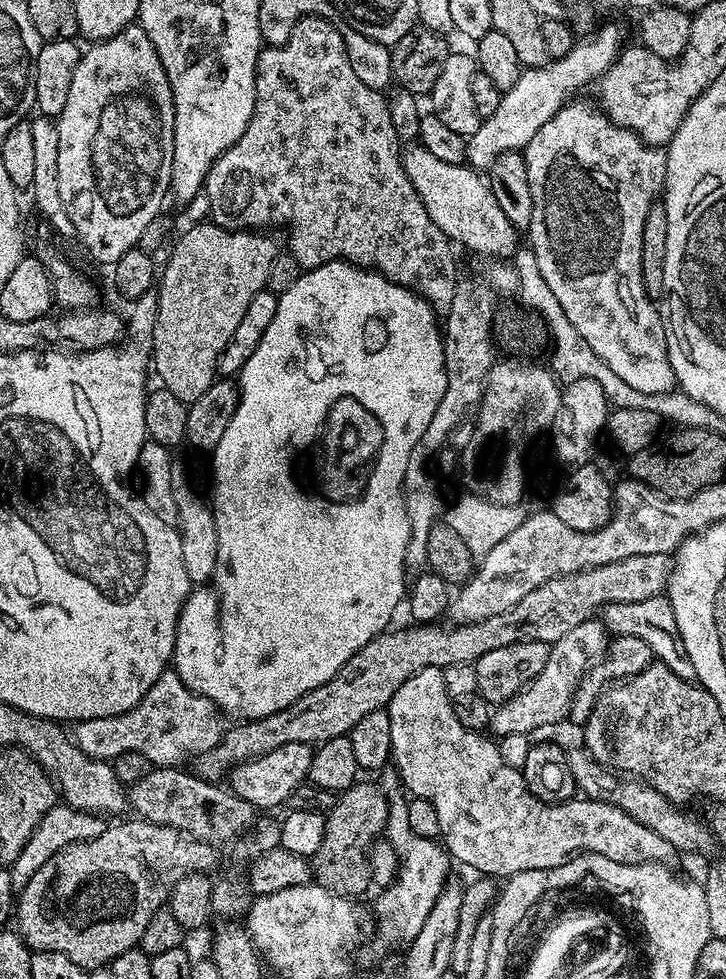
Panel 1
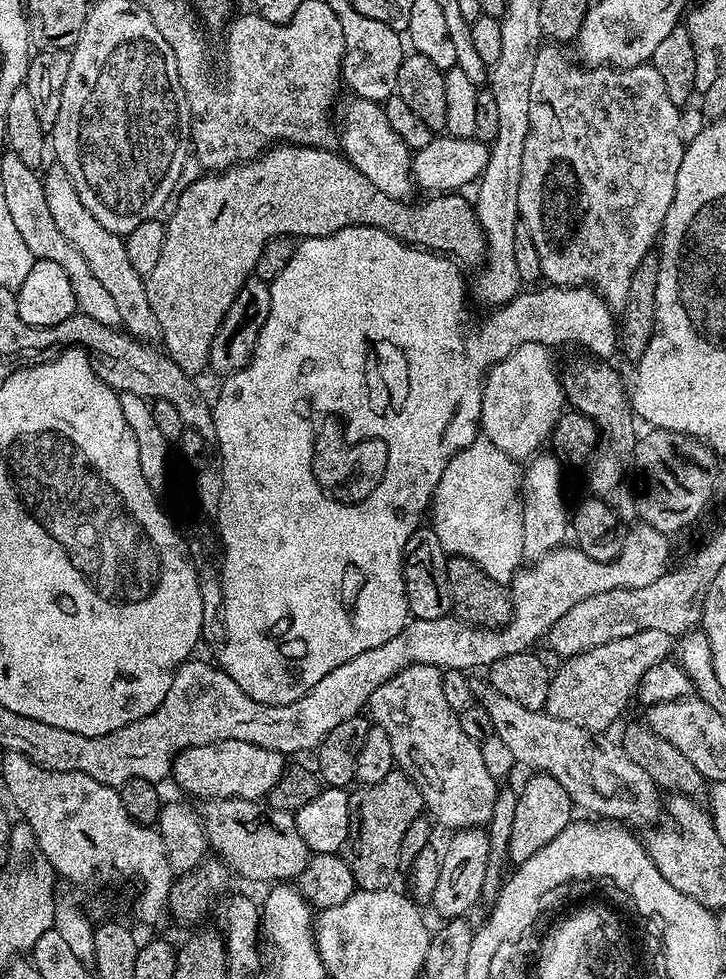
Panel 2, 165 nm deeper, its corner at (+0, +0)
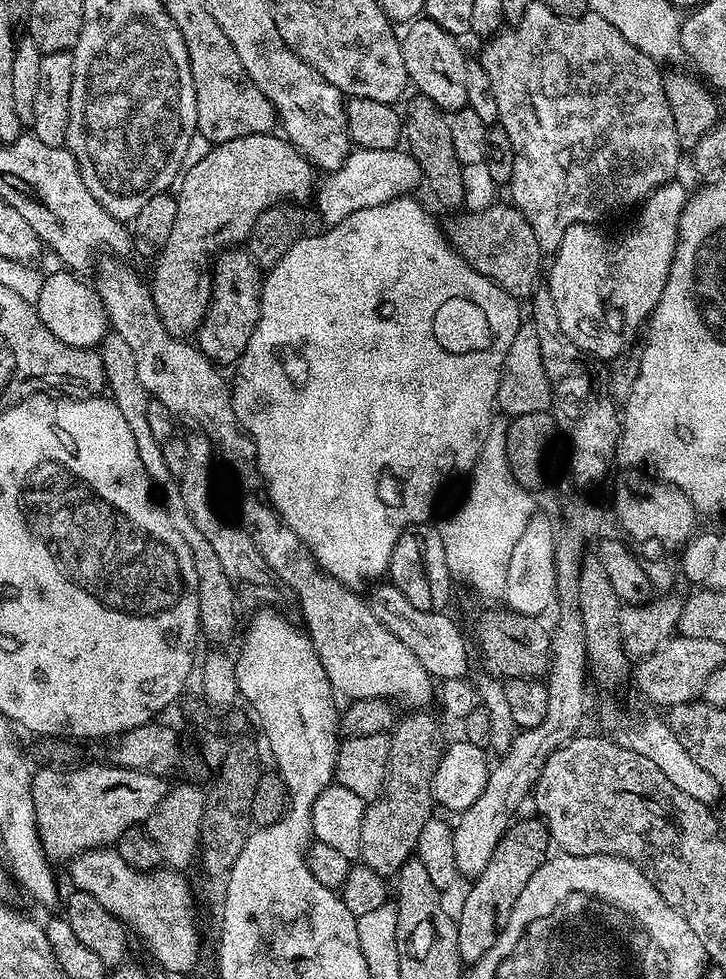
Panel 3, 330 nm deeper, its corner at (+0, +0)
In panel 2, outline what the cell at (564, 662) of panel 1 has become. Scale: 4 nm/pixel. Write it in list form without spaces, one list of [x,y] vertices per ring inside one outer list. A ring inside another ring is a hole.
[[[642,630],[638,634],[630,634],[630,638],[611,640],[602,646],[594,646],[590,650],[580,652],[577,656],[569,656],[561,663],[564,665],[557,672],[555,669],[554,675],[549,679],[548,697],[544,708],[554,718],[564,719],[595,734],[607,733],[604,731],[623,714],[624,707],[633,703],[636,687],[642,682],[646,670],[669,659],[673,648],[673,637],[666,635],[662,630]]]

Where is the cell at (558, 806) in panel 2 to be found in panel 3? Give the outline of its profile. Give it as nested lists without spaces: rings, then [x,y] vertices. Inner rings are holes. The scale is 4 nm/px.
[[[539,818],[533,820],[520,820],[509,824],[504,836],[494,846],[494,854],[490,854],[490,862],[486,862],[486,870],[478,874],[471,881],[468,893],[460,904],[460,916],[455,917],[458,930],[458,950],[461,961],[475,962],[490,950],[508,920],[518,894],[526,888],[526,882],[540,869],[549,855],[550,837],[548,827]]]

